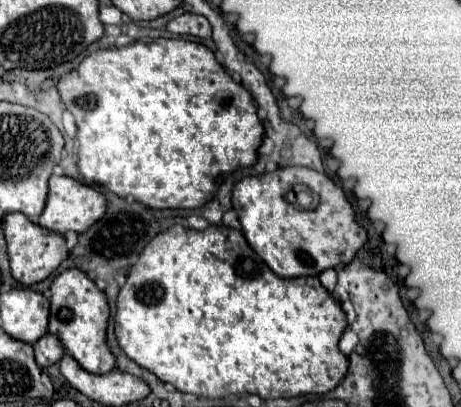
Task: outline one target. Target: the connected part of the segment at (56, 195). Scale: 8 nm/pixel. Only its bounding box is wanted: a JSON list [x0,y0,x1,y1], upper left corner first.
[39,175,107,233]

